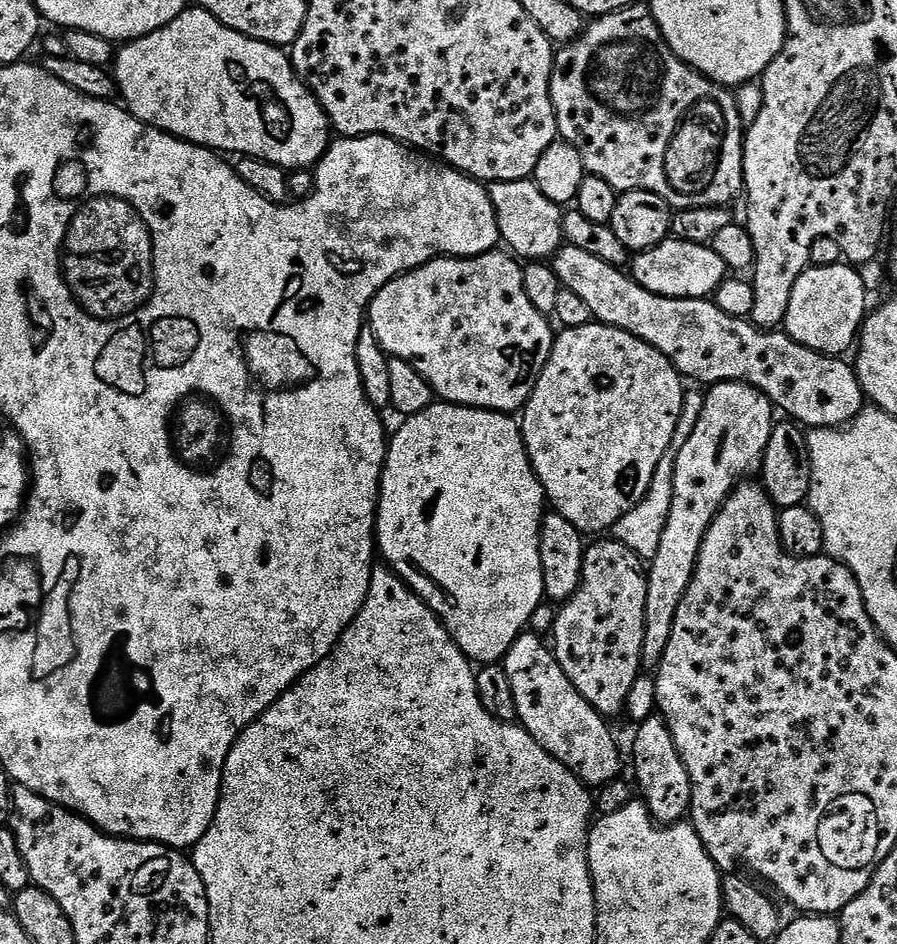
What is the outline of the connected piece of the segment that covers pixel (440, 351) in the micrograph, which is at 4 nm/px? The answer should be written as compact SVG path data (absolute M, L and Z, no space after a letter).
M493 250L483 252L480 256L445 256L443 258L434 258L429 264L421 264L412 272L405 272L403 276L396 276L386 286L378 290L378 294L372 303L369 304L366 313L367 327L372 328L374 337L380 343L382 351L386 352L393 360L408 360L422 378L432 388L433 393L445 404L464 404L467 408L485 408L491 412L507 412L516 414L528 403L530 394L536 385L536 379L542 374L546 362L552 353L552 342L554 339L553 325L549 317L541 314L526 298L526 286L522 286L522 274L524 269L521 261L515 255L507 251Z

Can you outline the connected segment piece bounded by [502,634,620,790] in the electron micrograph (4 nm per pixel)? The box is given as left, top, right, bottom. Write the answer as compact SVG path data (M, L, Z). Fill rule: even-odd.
M521 634L502 661L514 690L516 720L536 739L538 746L562 762L589 789L597 790L619 774L620 748L608 729L609 721L578 694L556 660L555 651L540 640L543 639L536 634Z

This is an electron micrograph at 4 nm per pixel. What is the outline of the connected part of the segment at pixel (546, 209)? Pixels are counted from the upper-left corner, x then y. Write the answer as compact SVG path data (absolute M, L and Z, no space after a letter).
M535 179L495 182L488 188L488 197L496 211L500 239L517 257L544 262L560 251L564 244L564 212L561 205L542 194Z

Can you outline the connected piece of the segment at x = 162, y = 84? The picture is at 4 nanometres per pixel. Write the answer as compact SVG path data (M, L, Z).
M192 6L181 16L174 18L174 22L170 22L162 30L154 30L142 38L127 41L121 48L124 49L121 52L119 49L114 56L116 87L123 107L128 109L128 113L135 120L149 124L160 132L168 132L172 136L178 137L179 140L189 140L191 144L201 144L204 148L211 148L217 153L236 152L237 157L253 156L285 170L308 170L313 167L311 164L318 163L323 156L325 159L330 148L328 115L322 110L315 94L305 86L298 73L292 69L292 57L283 47L255 40L246 34L238 34L238 30L230 30L230 26L222 26L222 22L218 18L214 18L214 14L210 14L206 9Z

